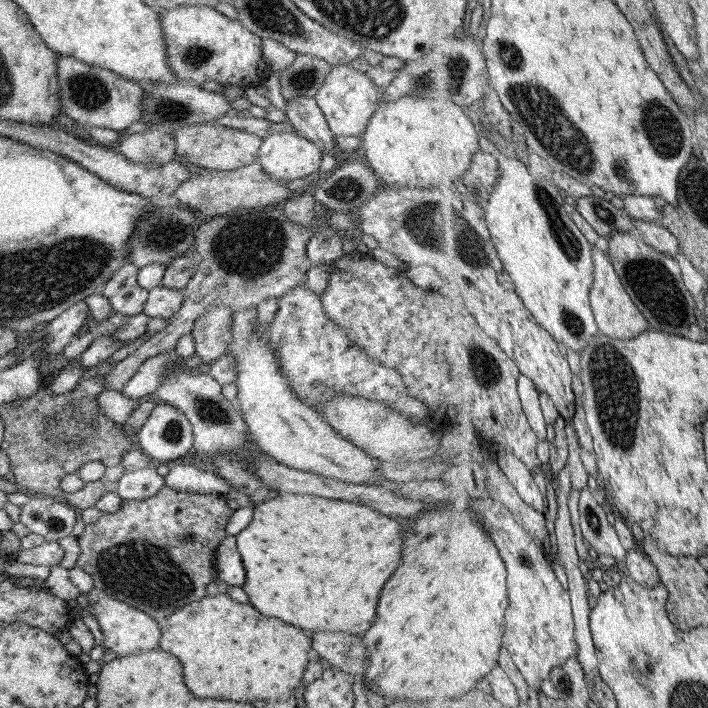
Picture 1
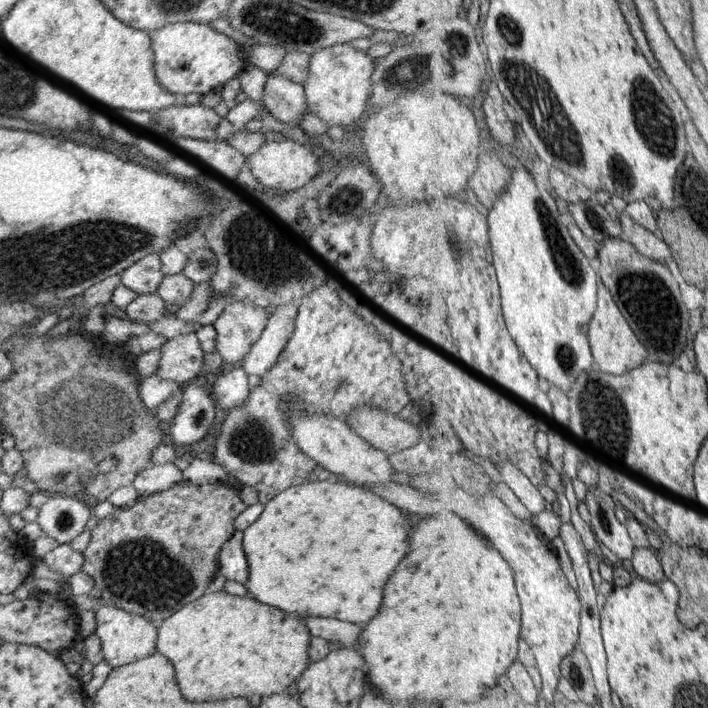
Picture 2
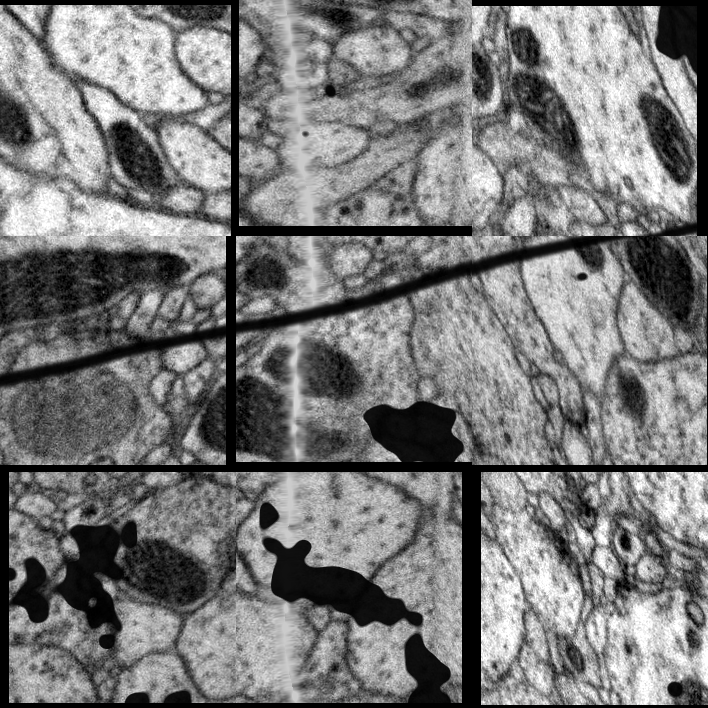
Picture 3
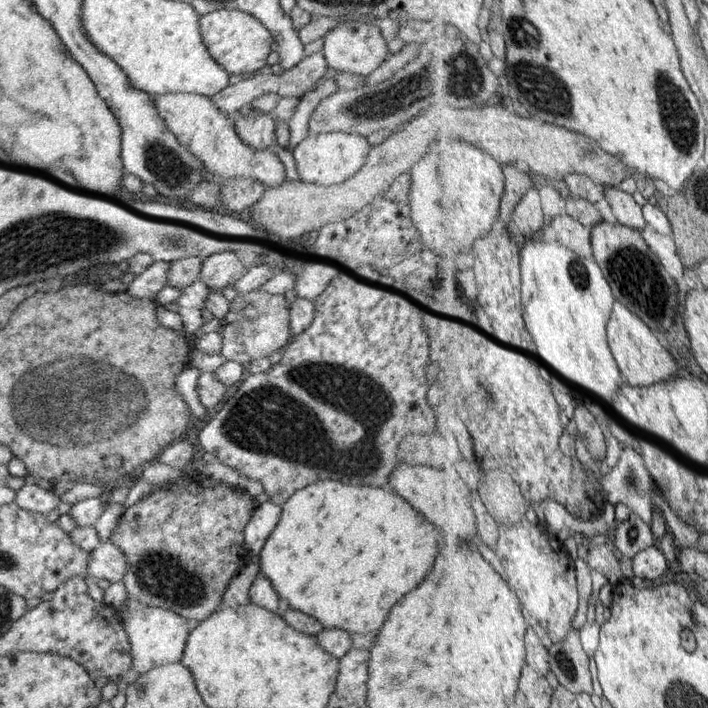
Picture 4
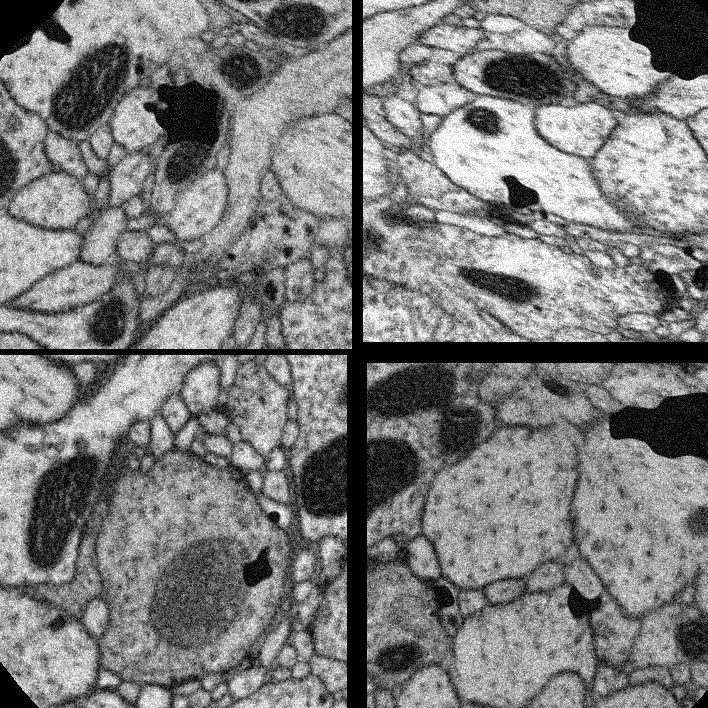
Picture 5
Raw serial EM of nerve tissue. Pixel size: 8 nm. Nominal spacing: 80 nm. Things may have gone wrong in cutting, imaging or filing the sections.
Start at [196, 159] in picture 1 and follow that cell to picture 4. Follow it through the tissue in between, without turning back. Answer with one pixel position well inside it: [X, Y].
[193, 119]

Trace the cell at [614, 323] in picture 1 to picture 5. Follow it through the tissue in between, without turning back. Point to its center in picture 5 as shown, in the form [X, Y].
[584, 129]

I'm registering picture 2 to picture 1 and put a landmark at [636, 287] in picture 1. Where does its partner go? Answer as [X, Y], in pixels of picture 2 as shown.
[630, 309]

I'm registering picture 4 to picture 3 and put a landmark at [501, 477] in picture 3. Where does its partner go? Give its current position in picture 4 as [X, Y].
[491, 479]

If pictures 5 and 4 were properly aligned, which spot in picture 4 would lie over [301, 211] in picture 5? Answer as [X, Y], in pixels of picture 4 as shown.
[417, 230]

